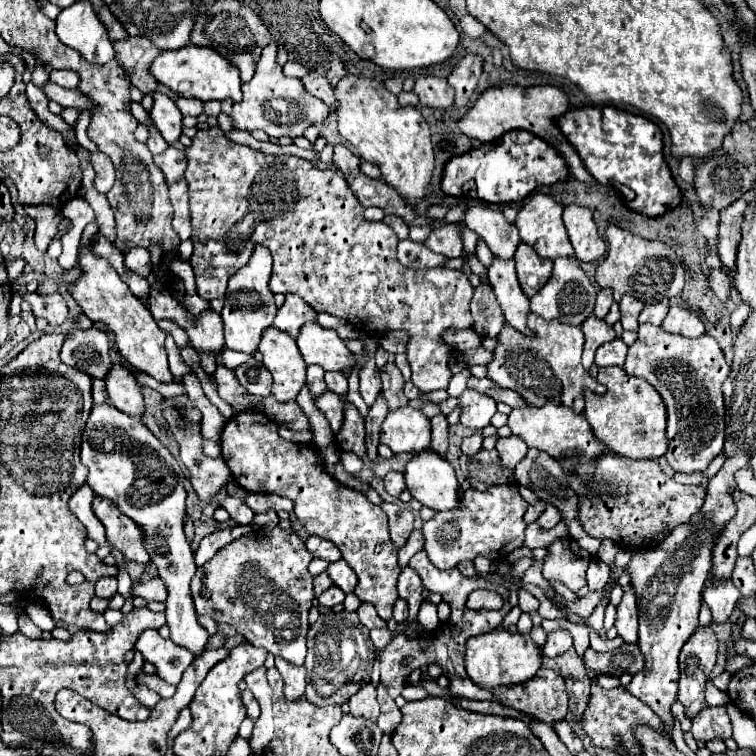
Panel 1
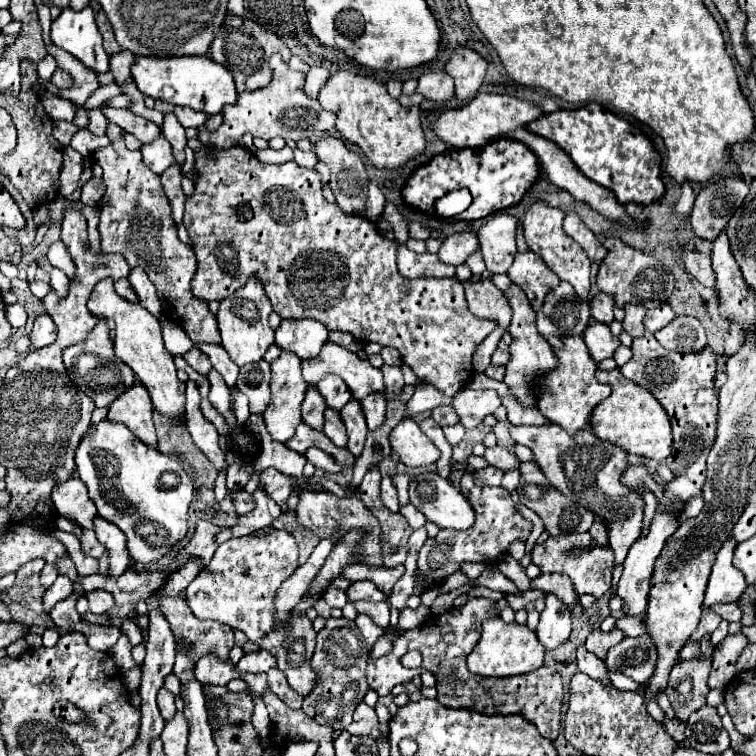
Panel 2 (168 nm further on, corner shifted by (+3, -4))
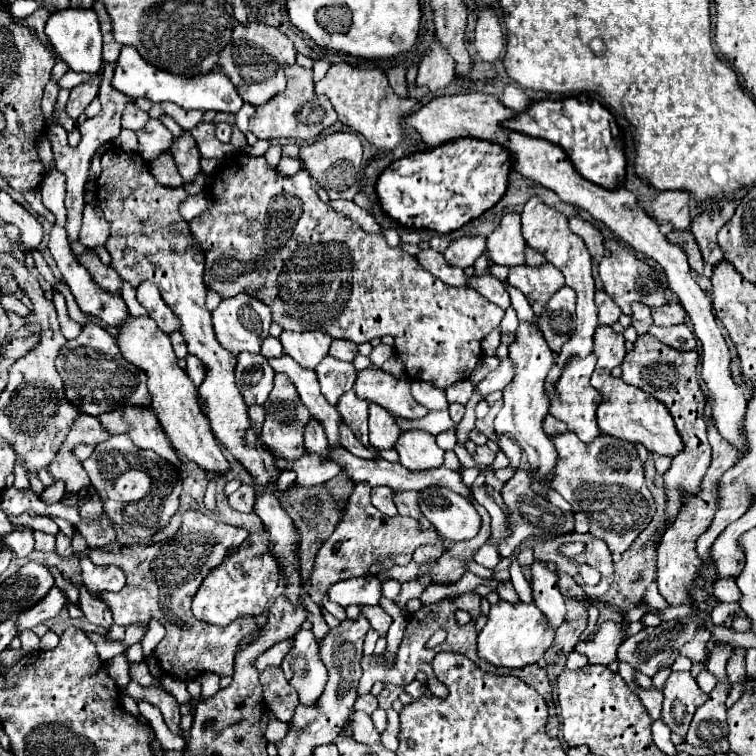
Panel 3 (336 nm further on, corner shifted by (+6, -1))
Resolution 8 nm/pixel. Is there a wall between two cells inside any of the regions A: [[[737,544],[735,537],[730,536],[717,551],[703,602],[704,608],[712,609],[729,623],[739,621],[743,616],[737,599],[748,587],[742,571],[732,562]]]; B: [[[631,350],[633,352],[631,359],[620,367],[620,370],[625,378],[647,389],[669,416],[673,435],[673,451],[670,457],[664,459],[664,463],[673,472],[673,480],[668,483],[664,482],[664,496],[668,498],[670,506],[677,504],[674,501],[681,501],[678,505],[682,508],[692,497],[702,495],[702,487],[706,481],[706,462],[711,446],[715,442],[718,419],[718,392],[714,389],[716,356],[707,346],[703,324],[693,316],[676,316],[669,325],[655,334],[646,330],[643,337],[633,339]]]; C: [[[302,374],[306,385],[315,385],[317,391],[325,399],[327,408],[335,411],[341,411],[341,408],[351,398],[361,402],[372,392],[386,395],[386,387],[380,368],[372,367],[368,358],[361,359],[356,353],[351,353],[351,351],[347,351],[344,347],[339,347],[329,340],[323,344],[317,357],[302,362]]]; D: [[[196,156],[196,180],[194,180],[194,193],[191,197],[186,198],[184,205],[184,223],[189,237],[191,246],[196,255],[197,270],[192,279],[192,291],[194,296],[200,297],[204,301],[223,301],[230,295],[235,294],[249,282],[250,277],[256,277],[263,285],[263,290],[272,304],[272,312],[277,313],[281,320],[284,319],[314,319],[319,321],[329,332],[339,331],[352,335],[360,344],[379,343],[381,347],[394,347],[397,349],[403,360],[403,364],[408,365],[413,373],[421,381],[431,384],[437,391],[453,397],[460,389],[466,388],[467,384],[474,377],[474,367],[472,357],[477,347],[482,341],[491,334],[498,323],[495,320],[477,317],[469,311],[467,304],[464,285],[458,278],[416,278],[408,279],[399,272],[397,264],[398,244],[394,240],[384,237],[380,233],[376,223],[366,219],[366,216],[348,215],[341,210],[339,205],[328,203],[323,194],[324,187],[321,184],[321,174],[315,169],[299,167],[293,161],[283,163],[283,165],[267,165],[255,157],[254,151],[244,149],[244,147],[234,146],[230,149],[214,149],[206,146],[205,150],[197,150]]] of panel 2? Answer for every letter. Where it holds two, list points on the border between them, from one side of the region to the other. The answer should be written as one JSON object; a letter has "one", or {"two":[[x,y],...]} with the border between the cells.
{"A":{"two":[[736,602],[716,602],[710,608]]},"B":{"two":[[654,334],[654,337],[663,346],[678,352],[696,351],[706,346]]},"C":{"two":[[315,385],[325,374],[333,373],[342,379],[353,397]]},"D":"one"}

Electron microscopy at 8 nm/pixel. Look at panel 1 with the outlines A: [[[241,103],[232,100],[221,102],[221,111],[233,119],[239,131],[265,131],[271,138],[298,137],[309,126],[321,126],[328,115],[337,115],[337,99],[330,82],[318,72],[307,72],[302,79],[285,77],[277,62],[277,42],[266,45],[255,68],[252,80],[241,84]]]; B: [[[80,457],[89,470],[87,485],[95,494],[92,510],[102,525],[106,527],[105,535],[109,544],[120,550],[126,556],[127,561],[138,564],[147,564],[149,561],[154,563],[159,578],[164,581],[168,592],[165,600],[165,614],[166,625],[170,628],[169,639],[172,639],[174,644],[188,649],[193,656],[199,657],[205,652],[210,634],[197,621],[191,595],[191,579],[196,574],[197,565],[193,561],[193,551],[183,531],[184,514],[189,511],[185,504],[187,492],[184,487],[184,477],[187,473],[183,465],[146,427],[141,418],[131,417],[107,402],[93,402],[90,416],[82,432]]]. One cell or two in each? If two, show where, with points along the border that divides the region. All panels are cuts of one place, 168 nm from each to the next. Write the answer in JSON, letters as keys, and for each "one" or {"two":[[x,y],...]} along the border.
{"A":{"two":[[301,79],[303,86],[327,107],[329,114]]},"B":{"two":[[95,496],[99,495],[109,499],[143,530],[144,547],[149,560]]}}

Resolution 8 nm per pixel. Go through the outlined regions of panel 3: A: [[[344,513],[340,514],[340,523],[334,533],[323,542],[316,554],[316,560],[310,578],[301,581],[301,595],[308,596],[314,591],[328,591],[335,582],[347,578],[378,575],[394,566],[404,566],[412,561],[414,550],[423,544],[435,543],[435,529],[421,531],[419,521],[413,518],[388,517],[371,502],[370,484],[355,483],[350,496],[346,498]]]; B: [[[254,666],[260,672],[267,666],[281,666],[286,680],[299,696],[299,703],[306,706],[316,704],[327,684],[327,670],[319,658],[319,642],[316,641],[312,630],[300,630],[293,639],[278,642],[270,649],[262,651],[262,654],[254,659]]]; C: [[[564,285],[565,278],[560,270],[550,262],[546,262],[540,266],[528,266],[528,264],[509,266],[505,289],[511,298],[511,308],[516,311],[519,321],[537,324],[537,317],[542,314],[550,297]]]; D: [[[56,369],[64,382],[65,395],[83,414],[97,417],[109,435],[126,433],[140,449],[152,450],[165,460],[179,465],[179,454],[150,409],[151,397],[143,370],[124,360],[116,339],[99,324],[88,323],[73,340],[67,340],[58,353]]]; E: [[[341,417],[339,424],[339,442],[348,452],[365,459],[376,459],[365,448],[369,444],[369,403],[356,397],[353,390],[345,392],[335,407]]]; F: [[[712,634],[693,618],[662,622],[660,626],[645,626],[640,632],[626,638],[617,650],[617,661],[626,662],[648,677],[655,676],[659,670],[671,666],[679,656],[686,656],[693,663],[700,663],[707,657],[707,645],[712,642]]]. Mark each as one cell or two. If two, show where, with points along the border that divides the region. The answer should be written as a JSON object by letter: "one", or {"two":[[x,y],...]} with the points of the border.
{"A":"one","B":{"two":[[293,639],[292,645],[280,662],[281,665]]},"C":{"two":[[506,282],[517,287],[523,293],[531,310],[537,316]]},"D":{"two":[[148,407],[136,404],[120,405],[96,416]]},"E":{"two":[[341,421],[347,425],[364,447]]},"F":"one"}

